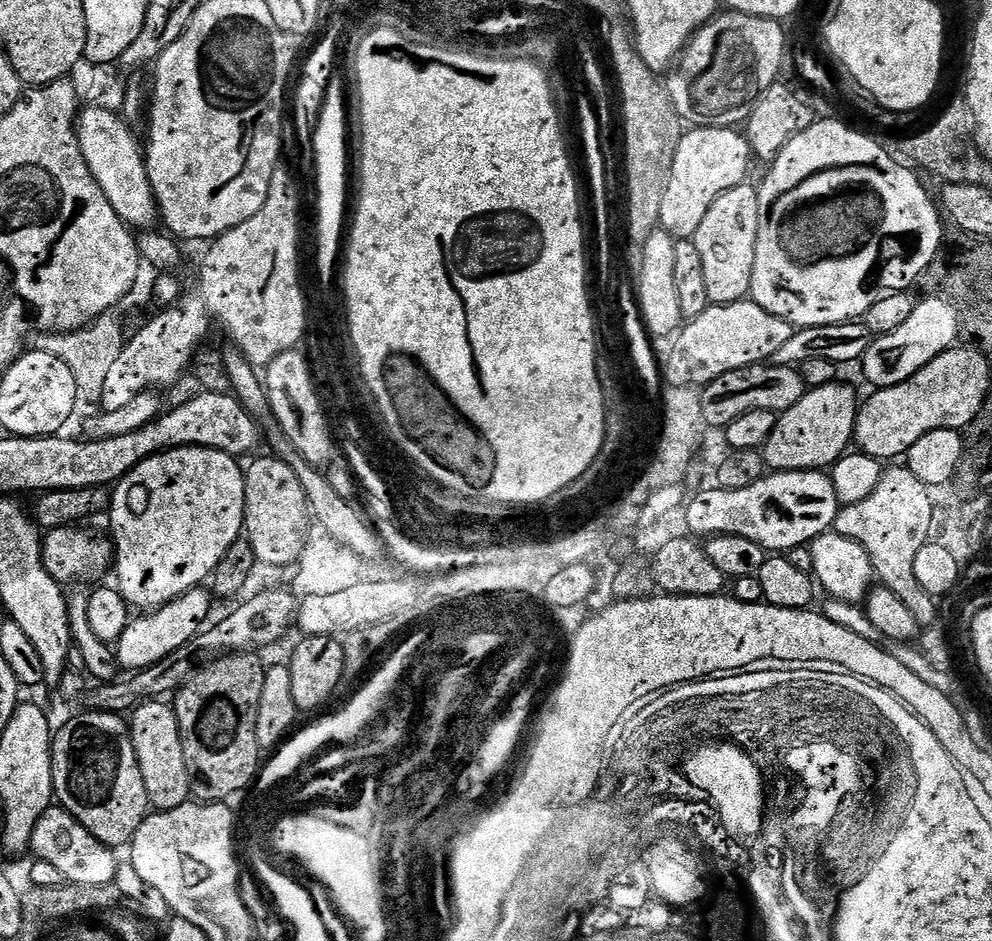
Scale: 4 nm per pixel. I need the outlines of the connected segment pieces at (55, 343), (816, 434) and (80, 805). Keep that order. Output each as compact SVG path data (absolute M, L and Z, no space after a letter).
M141 258L138 264L138 276L135 278L134 286L130 294L122 302L106 310L93 321L88 327L77 329L74 332L53 333L44 330L32 330L25 336L25 347L35 352L42 352L61 358L62 362L69 367L75 380L76 402L73 419L86 421L97 415L100 411L103 387L106 386L107 375L111 367L121 354L126 343L126 332L124 336L124 318L132 310L142 308L152 300L153 288L157 284L160 272L152 266L151 262Z
M837 382L809 388L790 410L779 413L770 438L762 449L764 463L772 472L828 470L849 451L856 434L858 399L848 384Z
M88 710L85 716L76 716L69 724L64 724L61 728L58 728L58 731L52 737L52 773L54 774L54 800L59 807L66 809L78 823L86 826L86 830L90 830L90 834L94 834L94 838L98 838L98 842L102 842L107 848L120 850L123 844L124 847L131 845L138 826L142 826L144 819L150 815L150 805L146 794L146 782L142 782L142 770L138 766L138 758L134 754L132 733L123 715L114 712Z

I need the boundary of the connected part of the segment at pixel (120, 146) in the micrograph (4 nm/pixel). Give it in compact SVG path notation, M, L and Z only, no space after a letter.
M94 106L81 109L77 115L79 148L86 159L91 176L98 182L120 221L133 230L151 229L157 223L159 208L153 187L150 186L143 147L141 143L139 146L136 142L133 132L126 123L128 122L117 112Z

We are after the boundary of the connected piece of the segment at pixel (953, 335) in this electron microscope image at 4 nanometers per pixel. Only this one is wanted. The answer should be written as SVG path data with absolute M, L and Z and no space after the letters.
M948 298L944 300L920 300L916 305L914 314L885 336L878 336L873 339L868 353L864 355L862 367L864 376L872 383L873 389L889 388L906 382L918 370L922 370L934 358L941 356L957 343L956 339L962 336L962 312L959 307L955 308L953 301Z

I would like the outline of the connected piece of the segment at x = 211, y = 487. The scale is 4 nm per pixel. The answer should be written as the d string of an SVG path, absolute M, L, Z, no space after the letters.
M171 448L142 462L115 485L110 507L115 583L133 609L155 610L191 588L201 587L213 575L231 544L242 536L244 468L236 464L239 464L237 457L213 448Z

